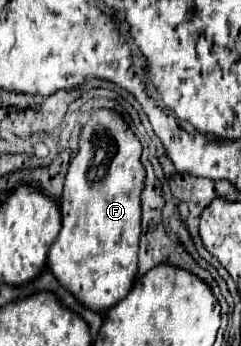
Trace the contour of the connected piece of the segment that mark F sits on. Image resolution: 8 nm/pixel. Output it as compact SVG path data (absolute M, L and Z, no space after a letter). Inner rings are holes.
M94 109L82 125L78 139L78 153L74 155L62 189L60 213L62 229L48 251L48 267L62 287L72 291L86 307L94 311L108 311L124 295L128 295L138 271L138 243L140 243L140 195L144 191L144 167L140 163L142 145L128 129L122 115L110 109Z

